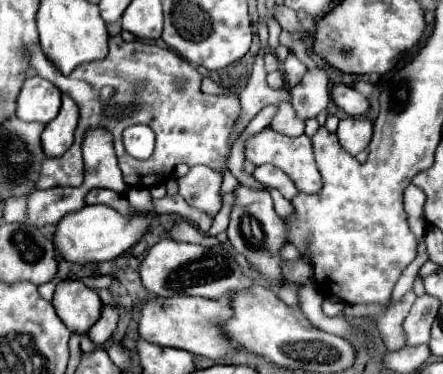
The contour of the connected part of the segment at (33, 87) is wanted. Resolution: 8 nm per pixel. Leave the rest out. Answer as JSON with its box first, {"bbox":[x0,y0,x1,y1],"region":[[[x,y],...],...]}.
{"bbox":[17,78,61,122],"region":[[[27,78],[17,98],[17,118],[23,122],[51,122],[61,108],[61,92],[49,80]]]}

